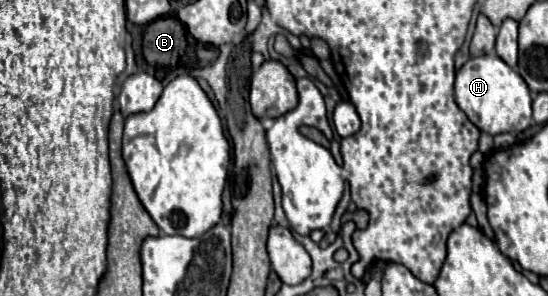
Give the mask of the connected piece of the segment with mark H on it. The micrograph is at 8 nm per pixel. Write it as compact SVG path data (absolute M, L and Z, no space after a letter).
M498 55L470 57L456 73L454 97L466 117L490 135L496 133L520 133L532 121L532 97L524 79L510 69Z

